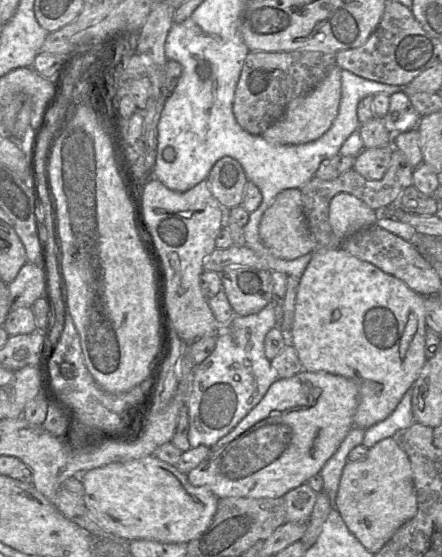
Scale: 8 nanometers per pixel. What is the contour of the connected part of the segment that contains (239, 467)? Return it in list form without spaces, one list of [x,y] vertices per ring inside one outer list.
[[[302,370],[291,378],[278,378],[261,401],[227,435],[210,447],[207,457],[196,468],[186,474],[188,481],[196,487],[208,487],[218,499],[283,497],[320,473],[354,427],[357,404],[357,385],[342,376]]]

